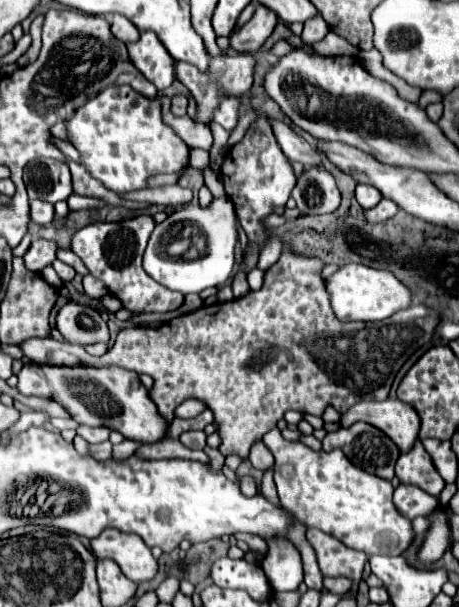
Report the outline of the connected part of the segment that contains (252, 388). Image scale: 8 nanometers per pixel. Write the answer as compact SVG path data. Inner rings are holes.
M287 243L279 261L265 271L265 283L259 291L215 305L203 305L201 309L175 317L157 329L151 327L127 327L119 331L115 345L101 357L89 357L77 345L61 345L49 337L23 341L19 347L25 357L45 365L67 365L67 367L105 367L117 365L137 373L147 373L155 379L151 399L157 403L159 413L167 421L175 419L175 409L185 399L199 399L205 403L217 423L221 435L221 453L239 453L247 459L249 447L259 441L269 429L277 425L285 411L295 409L321 417L327 407L335 407L339 413L359 401L383 401L389 397L391 383L401 365L431 339L431 333L439 321L437 313L413 305L385 321L363 323L363 321L339 321L331 309L331 295L327 283L321 277L325 263L317 257L299 255Z

